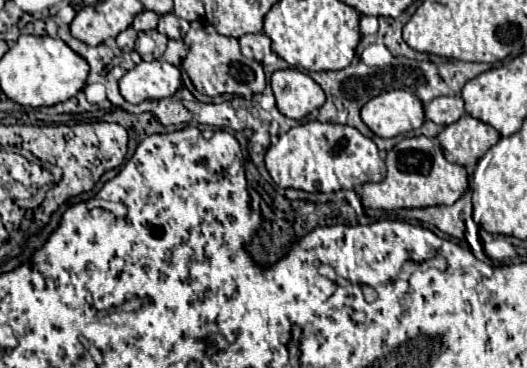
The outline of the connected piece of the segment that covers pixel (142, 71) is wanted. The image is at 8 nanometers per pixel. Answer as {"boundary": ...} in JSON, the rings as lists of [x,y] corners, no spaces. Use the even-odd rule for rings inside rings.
{"boundary":[[[165,60],[141,62],[119,80],[121,94],[131,104],[139,104],[143,100],[169,98],[180,86],[180,69]]]}

